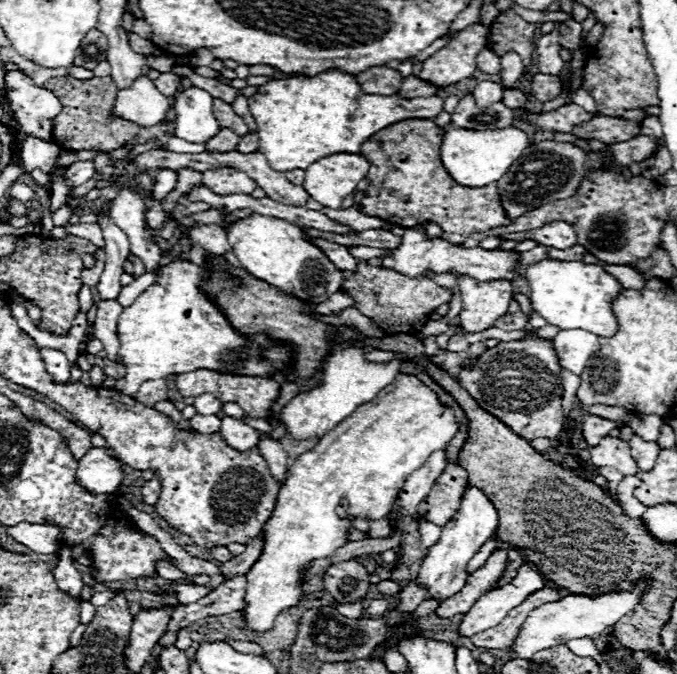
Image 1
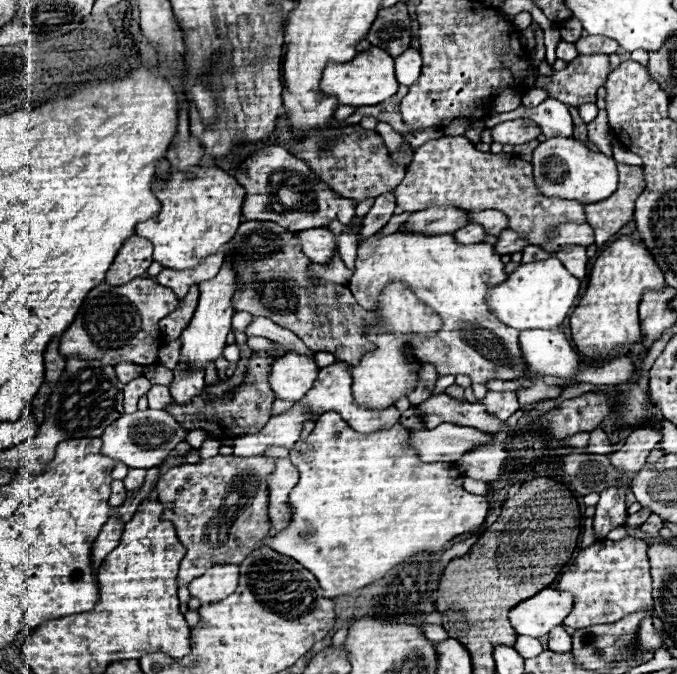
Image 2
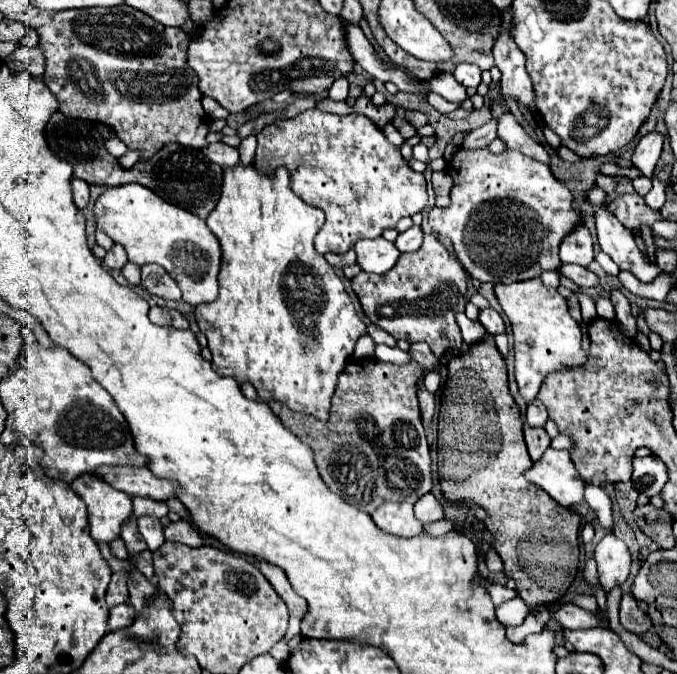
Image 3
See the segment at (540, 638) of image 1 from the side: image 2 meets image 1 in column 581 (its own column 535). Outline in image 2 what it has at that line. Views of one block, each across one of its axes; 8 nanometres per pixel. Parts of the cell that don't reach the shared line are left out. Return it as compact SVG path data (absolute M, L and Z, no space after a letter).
M544 588L532 598L522 600L514 608L510 608L508 618L518 634L542 638L550 632L550 628L562 624L562 620L572 610L572 602L574 598L568 592Z

